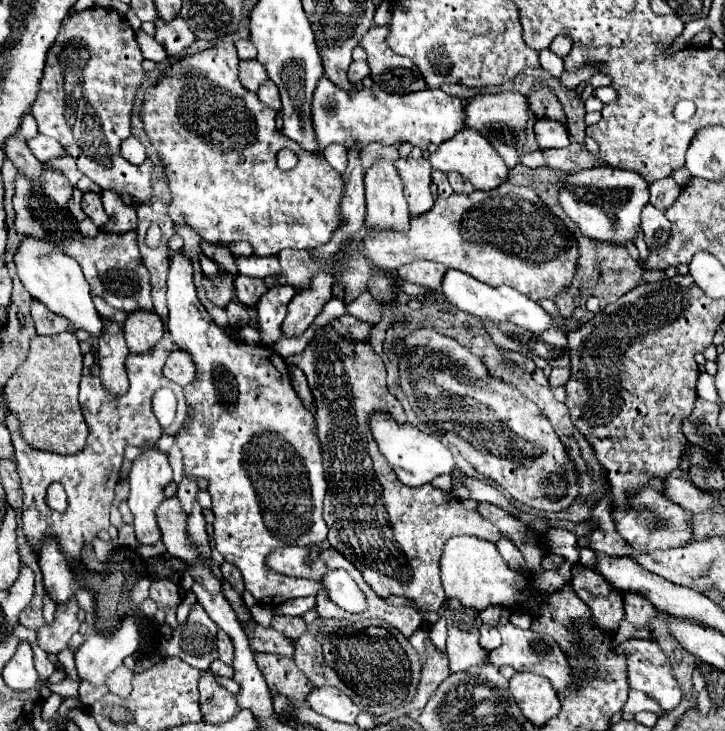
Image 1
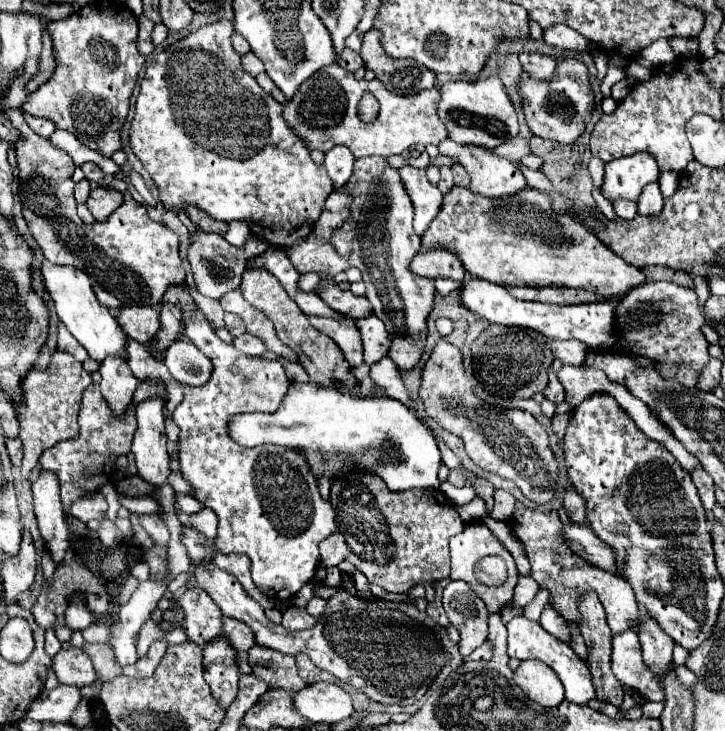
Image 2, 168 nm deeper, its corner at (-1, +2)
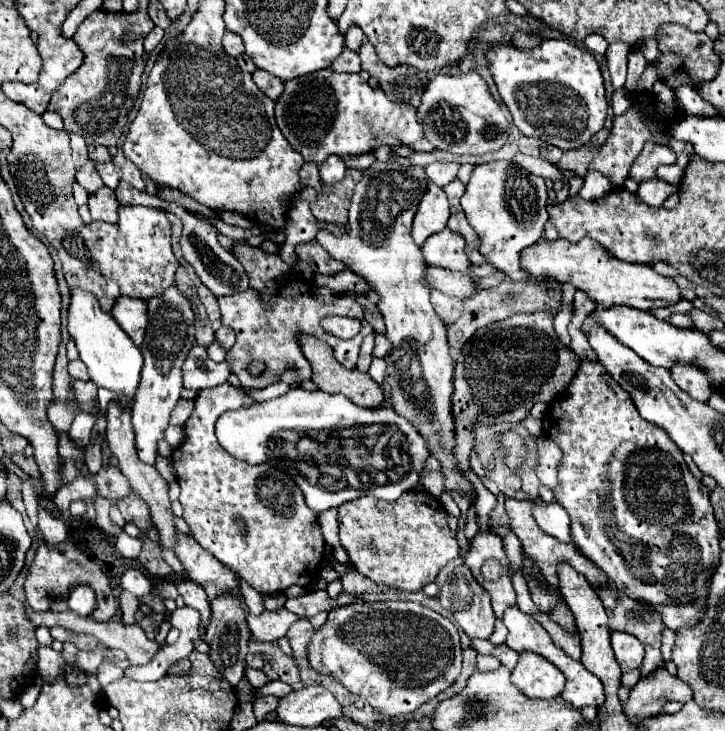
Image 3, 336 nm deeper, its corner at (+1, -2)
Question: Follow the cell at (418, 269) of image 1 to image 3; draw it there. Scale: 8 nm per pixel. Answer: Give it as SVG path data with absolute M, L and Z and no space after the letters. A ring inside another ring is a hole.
M449 228L435 232L423 244L423 256L427 264L441 266L447 270L469 270L469 258L465 254L465 238Z

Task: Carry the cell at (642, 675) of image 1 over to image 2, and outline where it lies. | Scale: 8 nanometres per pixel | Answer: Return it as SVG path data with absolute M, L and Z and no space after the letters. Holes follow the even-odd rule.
M625 630L613 638L611 670L621 684L637 690L643 698L665 702L663 680L645 664L635 630Z

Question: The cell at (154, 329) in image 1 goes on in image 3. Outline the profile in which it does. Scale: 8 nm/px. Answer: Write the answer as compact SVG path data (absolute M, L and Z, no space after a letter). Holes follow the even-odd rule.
M119 296L111 314L117 318L117 324L125 330L125 334L129 334L129 338L141 346L147 328L147 302L141 298Z

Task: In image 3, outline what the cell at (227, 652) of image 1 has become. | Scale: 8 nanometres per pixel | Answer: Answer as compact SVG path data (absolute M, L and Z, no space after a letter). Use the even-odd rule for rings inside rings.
M281 608L281 610L273 610L273 612L263 612L261 616L249 614L247 622L249 622L253 640L273 642L273 640L285 636L289 626L301 618L305 618L305 616L299 616L299 614L289 612L287 608Z

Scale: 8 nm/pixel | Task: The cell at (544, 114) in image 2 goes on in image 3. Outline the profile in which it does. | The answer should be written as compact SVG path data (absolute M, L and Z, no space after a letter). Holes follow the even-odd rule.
M543 40L531 50L519 50L513 44L495 44L485 52L485 60L489 72L493 74L499 96L509 108L513 124L521 130L521 134L541 138L567 152L585 146L605 126L609 104L605 98L603 76L599 62L585 48L579 48L567 40Z

